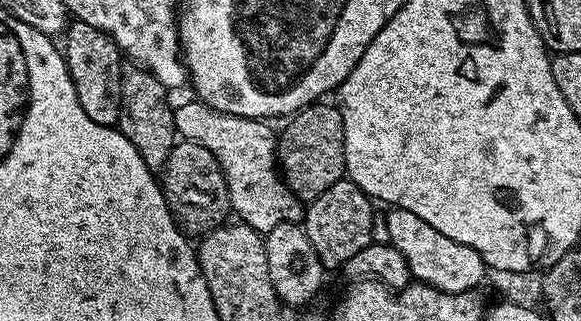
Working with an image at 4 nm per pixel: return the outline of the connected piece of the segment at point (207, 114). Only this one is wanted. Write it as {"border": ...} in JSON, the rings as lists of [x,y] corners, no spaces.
{"border":[[[191,98],[180,108],[178,105],[174,113],[176,133],[183,140],[205,146],[205,150],[217,158],[229,186],[232,213],[242,223],[266,234],[273,230],[273,226],[302,221],[304,201],[291,193],[291,187],[283,180],[277,167],[277,132],[270,128],[272,125],[268,121],[217,112],[198,98]]]}

